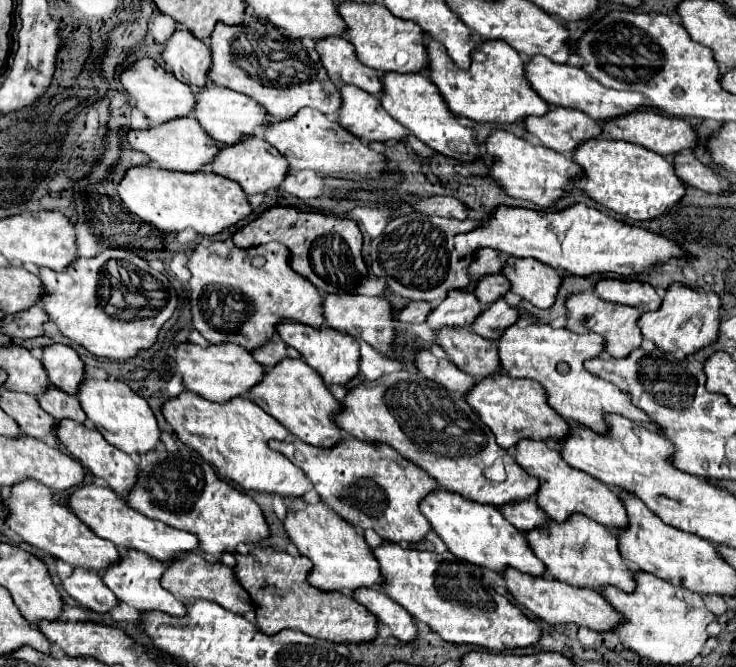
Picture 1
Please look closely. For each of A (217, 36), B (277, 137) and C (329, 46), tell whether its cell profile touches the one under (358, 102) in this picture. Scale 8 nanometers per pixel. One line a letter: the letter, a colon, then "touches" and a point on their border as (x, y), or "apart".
A: touches (339, 101)
B: touches (350, 131)
C: touches (360, 88)

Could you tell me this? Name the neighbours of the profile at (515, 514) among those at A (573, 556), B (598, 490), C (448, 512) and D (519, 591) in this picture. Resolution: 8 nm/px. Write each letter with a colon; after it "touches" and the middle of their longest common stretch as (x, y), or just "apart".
A: touches (536, 526)
B: touches (540, 507)
C: touches (508, 521)
D: apart

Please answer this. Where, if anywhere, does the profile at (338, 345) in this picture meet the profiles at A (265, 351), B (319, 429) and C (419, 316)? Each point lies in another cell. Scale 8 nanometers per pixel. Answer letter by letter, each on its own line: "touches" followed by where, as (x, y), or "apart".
A: touches (288, 344)
B: touches (314, 370)
C: apart

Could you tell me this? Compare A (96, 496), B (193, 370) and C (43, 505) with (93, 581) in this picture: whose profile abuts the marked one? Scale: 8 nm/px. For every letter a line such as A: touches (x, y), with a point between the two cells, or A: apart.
A: apart
B: apart
C: touches (88, 569)

